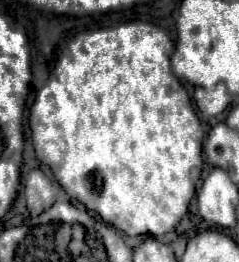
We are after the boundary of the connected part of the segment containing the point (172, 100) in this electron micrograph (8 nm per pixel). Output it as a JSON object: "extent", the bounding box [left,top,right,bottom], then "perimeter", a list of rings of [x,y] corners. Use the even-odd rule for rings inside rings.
{"extent":[29,20,203,236],"perimeter":[[[134,20],[123,22],[115,26],[115,28],[107,27],[80,32],[73,37],[73,40],[61,52],[61,56],[59,56],[59,60],[55,64],[55,70],[51,72],[51,78],[41,88],[41,92],[37,94],[37,98],[35,98],[35,102],[33,102],[31,110],[29,110],[29,126],[31,126],[31,132],[33,132],[33,146],[35,146],[37,158],[51,168],[55,180],[63,186],[63,190],[71,198],[83,202],[89,210],[97,212],[105,222],[113,224],[117,230],[121,230],[121,232],[125,232],[129,236],[141,236],[141,234],[161,236],[161,234],[171,232],[177,226],[177,222],[187,214],[189,202],[195,196],[195,187],[201,176],[203,166],[203,158],[201,158],[203,127],[199,118],[197,118],[191,100],[189,100],[189,94],[187,94],[185,86],[171,72],[171,64],[169,64],[171,52],[173,52],[171,38],[163,28],[151,22]]]}

